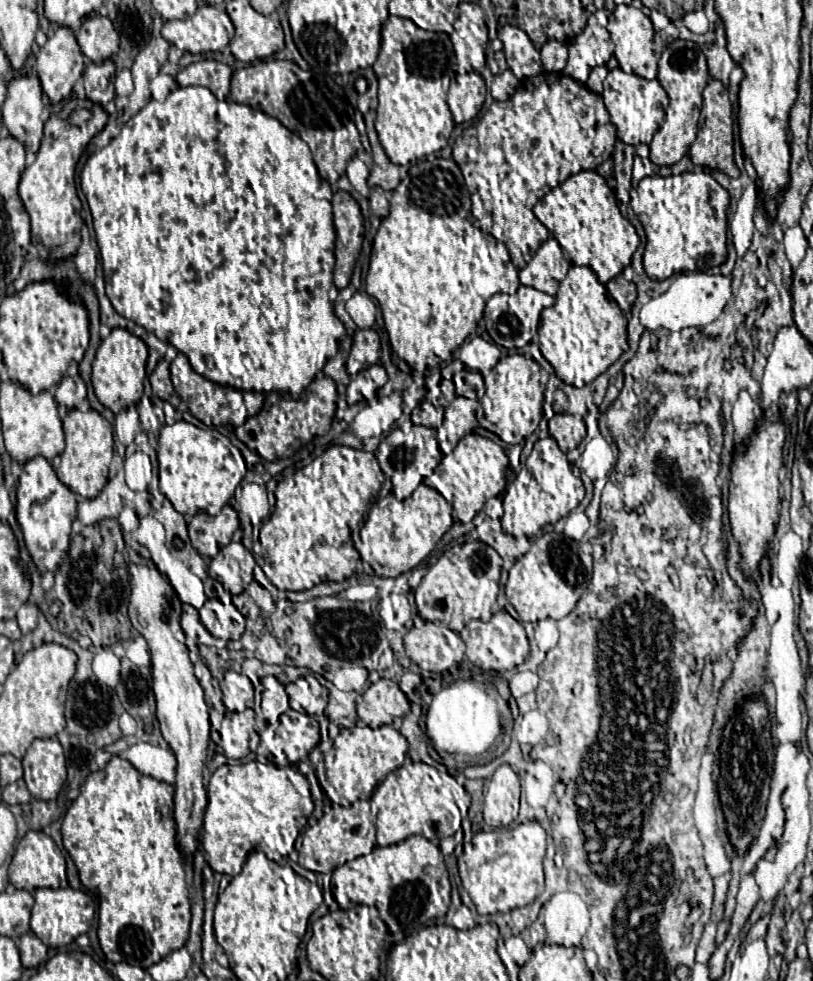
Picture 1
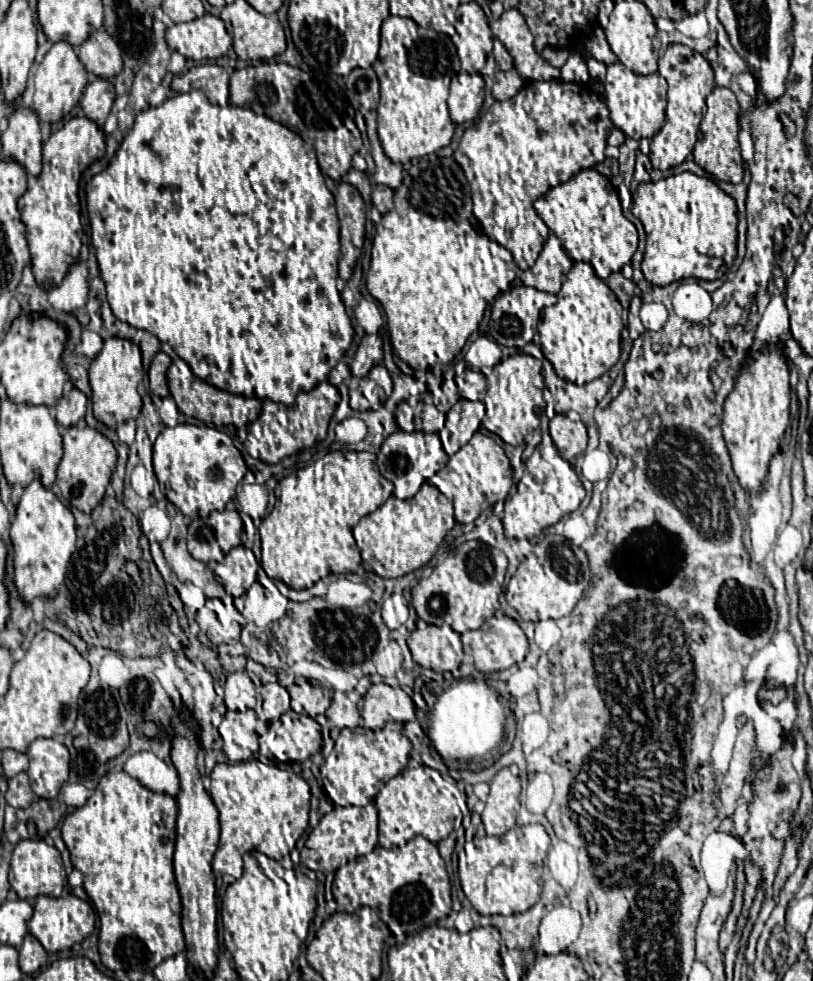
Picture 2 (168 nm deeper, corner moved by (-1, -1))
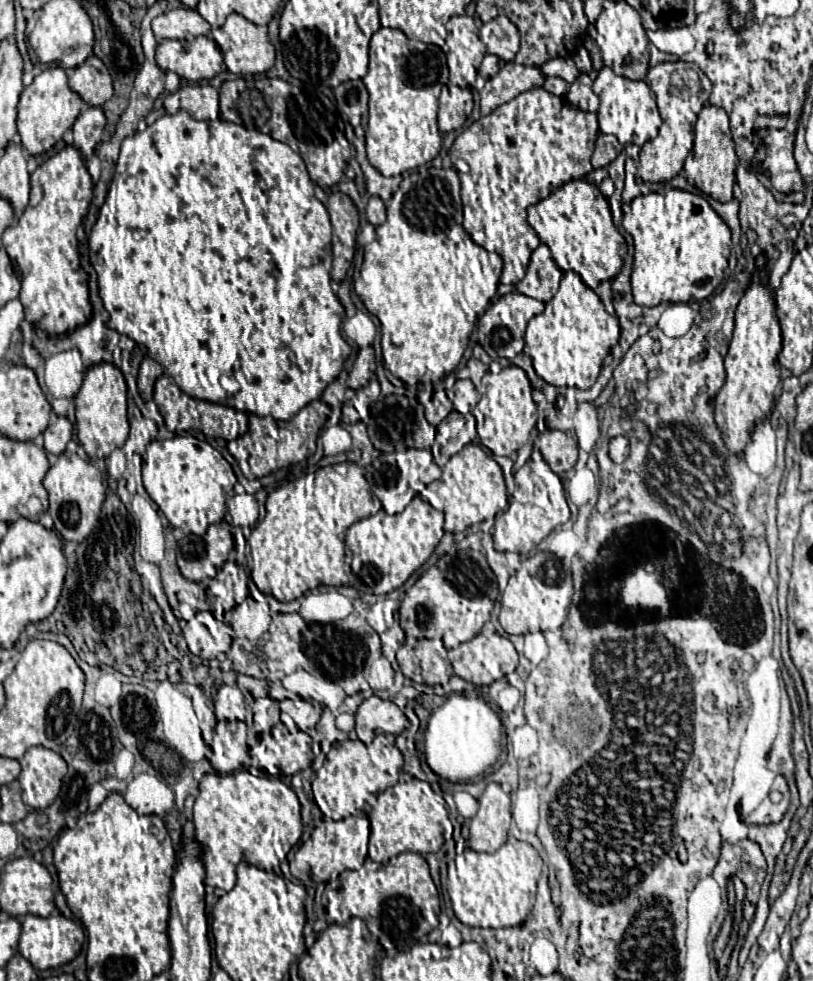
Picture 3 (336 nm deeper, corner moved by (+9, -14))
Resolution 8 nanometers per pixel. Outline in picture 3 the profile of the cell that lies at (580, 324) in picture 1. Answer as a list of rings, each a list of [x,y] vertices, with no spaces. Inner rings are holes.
[[[564,272],[560,288],[546,310],[528,322],[523,353],[532,358],[536,374],[552,386],[590,388],[606,354],[620,338],[620,322],[604,310],[600,298],[574,272]]]

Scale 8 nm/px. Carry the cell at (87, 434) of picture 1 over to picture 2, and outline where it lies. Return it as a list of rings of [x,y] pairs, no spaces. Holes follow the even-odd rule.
[[[74,425],[64,429],[64,457],[58,465],[56,485],[62,491],[62,497],[78,507],[84,513],[92,513],[100,499],[104,497],[104,491],[110,483],[110,475],[116,467],[116,449],[108,437],[104,437],[100,431],[88,427],[88,425]]]

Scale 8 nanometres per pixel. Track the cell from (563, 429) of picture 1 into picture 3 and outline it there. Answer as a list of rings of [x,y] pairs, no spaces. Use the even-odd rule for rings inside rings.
[[[546,430],[540,434],[540,452],[548,466],[556,472],[568,472],[578,460],[578,442],[562,430]]]

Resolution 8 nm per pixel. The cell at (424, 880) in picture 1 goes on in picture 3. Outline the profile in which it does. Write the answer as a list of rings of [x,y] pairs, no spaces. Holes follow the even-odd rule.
[[[402,852],[386,864],[378,864],[370,858],[362,864],[360,870],[348,870],[326,884],[322,902],[327,902],[327,922],[329,924],[345,924],[353,917],[362,918],[368,924],[368,930],[380,940],[388,954],[396,954],[408,950],[422,938],[426,938],[438,926],[438,912],[440,912],[440,895],[430,875],[429,865],[420,854]]]

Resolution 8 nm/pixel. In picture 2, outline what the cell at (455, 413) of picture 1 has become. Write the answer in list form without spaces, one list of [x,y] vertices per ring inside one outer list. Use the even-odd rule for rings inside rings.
[[[460,399],[448,413],[444,428],[439,437],[444,451],[449,455],[456,453],[470,437],[480,429],[484,417],[484,405],[480,401]]]

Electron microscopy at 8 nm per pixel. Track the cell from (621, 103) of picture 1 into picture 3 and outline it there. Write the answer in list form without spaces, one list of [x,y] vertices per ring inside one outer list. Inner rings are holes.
[[[604,66],[598,72],[598,78],[594,80],[594,94],[600,98],[598,108],[598,124],[604,134],[614,134],[620,144],[636,144],[642,146],[650,138],[658,136],[658,128],[662,124],[662,118],[656,108],[656,100],[648,88],[646,82],[640,80],[628,80],[618,74],[614,74],[608,66]]]

